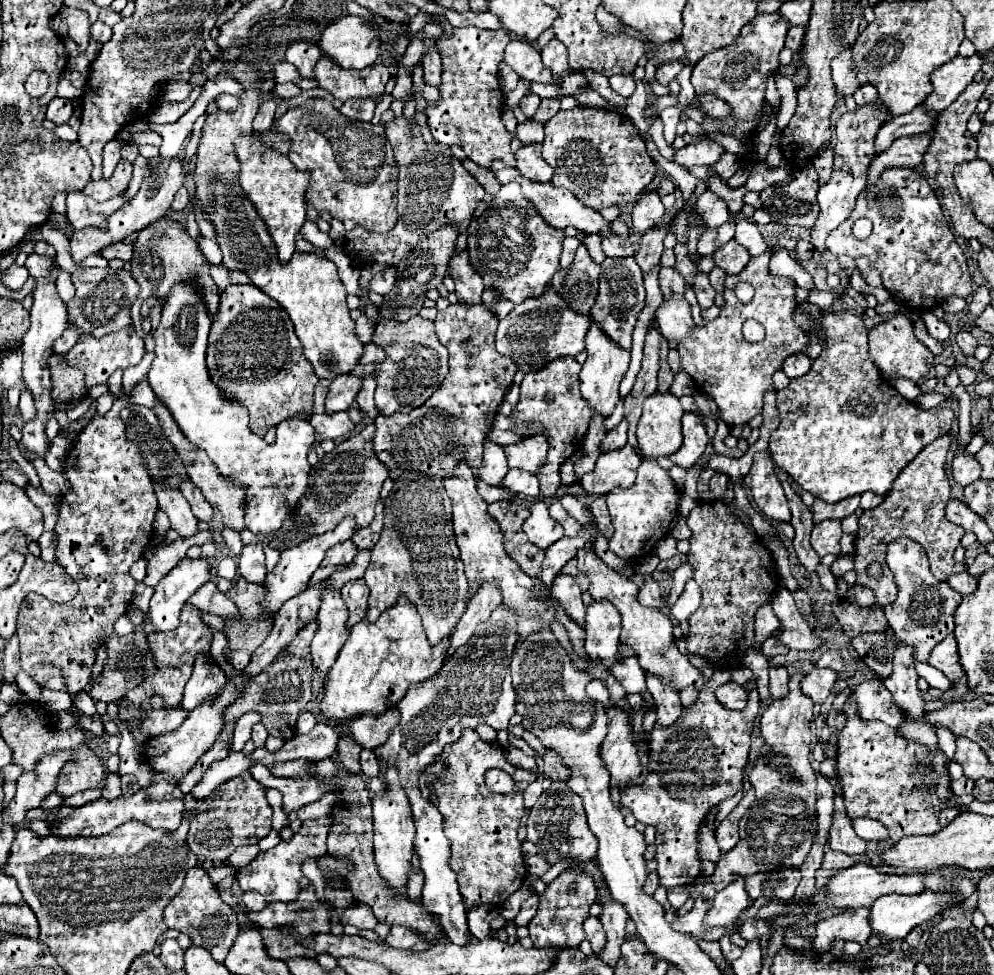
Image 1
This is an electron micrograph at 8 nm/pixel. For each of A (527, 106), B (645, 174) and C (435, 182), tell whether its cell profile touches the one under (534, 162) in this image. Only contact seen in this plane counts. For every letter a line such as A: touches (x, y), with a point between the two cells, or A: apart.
A: apart
B: touches (547, 162)
C: apart

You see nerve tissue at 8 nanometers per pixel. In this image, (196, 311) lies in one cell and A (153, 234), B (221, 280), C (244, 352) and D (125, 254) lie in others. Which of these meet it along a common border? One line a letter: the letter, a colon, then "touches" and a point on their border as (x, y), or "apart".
A: touches (198, 295)
B: apart
C: touches (222, 390)
D: apart

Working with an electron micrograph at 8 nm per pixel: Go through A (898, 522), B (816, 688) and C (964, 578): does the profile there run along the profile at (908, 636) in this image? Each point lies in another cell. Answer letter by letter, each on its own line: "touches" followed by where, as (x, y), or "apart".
A: touches (892, 572)
B: apart
C: touches (952, 588)

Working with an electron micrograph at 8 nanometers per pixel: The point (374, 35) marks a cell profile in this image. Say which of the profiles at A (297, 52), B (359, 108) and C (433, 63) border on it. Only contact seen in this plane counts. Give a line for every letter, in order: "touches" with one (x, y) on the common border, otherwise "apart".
A: touches (318, 49)
B: apart
C: apart

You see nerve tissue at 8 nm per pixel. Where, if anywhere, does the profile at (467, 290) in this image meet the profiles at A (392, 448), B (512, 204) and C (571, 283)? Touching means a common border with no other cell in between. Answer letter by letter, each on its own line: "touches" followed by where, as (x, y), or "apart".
A: touches (469, 306)
B: touches (474, 269)
C: apart

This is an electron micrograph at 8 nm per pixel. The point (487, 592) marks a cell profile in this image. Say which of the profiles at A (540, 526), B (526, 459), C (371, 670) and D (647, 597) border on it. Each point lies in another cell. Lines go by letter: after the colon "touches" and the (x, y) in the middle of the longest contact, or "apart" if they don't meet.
A: apart
B: apart
C: touches (447, 649)
D: apart

